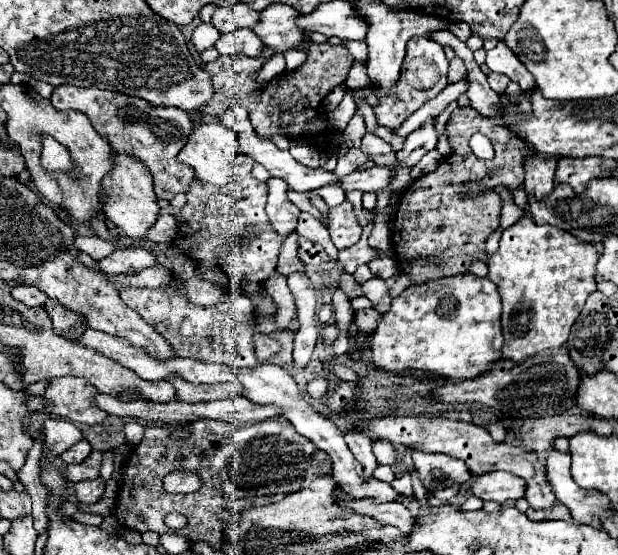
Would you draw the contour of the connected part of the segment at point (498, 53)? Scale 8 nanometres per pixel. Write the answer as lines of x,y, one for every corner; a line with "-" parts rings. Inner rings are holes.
503,42
497,44
495,50
487,52
487,62
491,72
501,72
505,76
509,76
513,82
517,82
521,86
523,92
533,92
535,80
533,76
527,72
527,68
513,56
513,52
509,52
509,48
505,48

